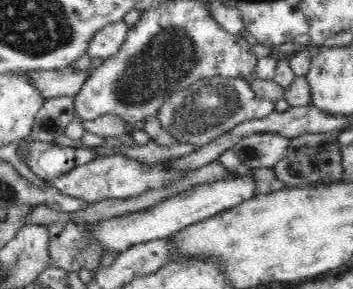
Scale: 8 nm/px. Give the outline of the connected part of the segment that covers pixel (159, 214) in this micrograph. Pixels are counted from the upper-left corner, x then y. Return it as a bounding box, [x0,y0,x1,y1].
[91,175,255,254]

